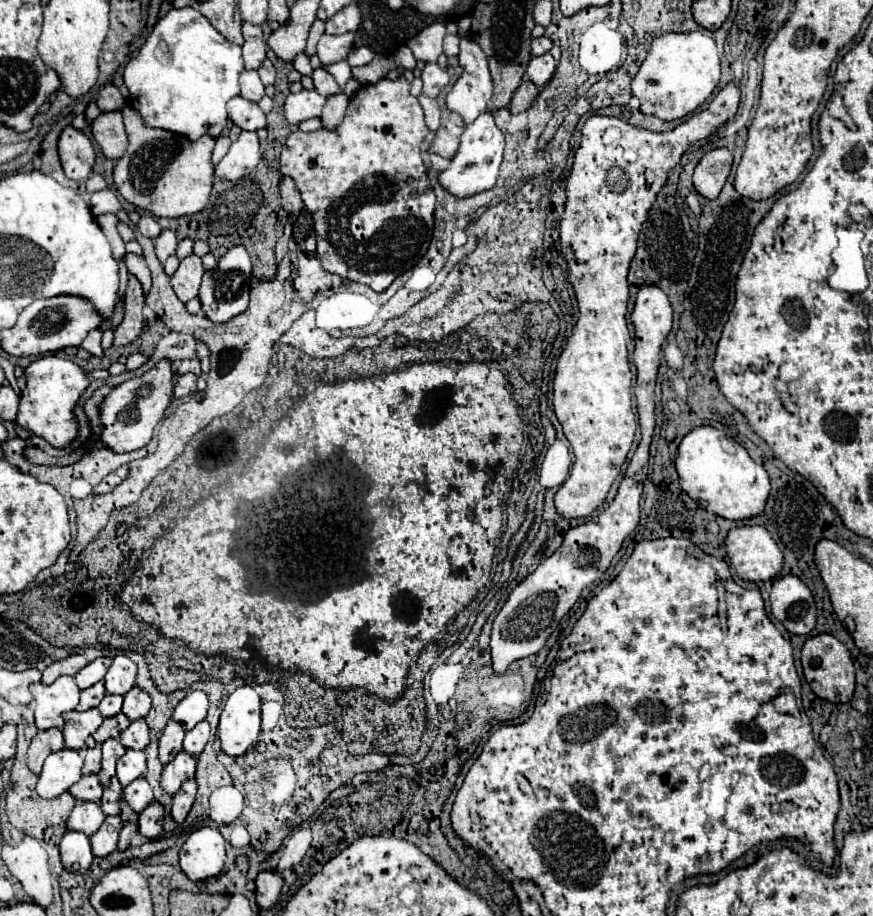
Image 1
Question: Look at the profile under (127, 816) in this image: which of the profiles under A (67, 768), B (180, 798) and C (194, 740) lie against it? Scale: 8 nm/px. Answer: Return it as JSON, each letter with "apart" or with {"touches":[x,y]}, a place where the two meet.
{"A":"apart","B":"apart","C":"apart"}

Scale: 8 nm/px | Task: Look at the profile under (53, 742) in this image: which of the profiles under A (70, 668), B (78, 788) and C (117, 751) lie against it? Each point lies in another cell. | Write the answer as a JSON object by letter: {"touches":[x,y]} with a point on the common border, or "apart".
{"A":"apart","B":"apart","C":"apart"}

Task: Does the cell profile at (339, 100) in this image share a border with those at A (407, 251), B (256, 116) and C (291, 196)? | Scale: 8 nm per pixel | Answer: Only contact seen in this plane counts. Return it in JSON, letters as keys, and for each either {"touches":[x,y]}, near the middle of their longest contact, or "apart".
{"A":{"touches":[341,121]},"B":"apart","C":"apart"}

